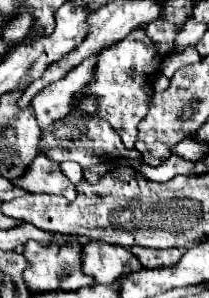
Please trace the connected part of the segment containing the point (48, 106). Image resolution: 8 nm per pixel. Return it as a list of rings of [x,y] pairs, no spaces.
[[[97,54],[83,60],[63,80],[49,84],[33,98],[31,104],[35,108],[35,116],[41,128],[47,128],[51,122],[67,116],[67,112],[71,112],[73,98],[81,94],[85,96],[83,108],[87,108],[87,112],[95,112],[95,96],[87,96],[87,84],[93,80],[95,64]]]

